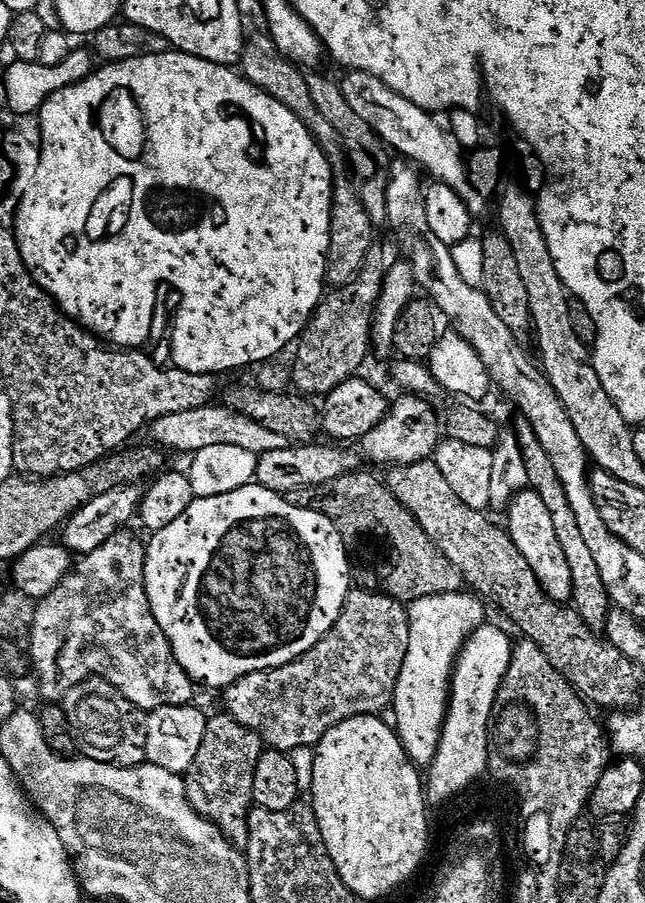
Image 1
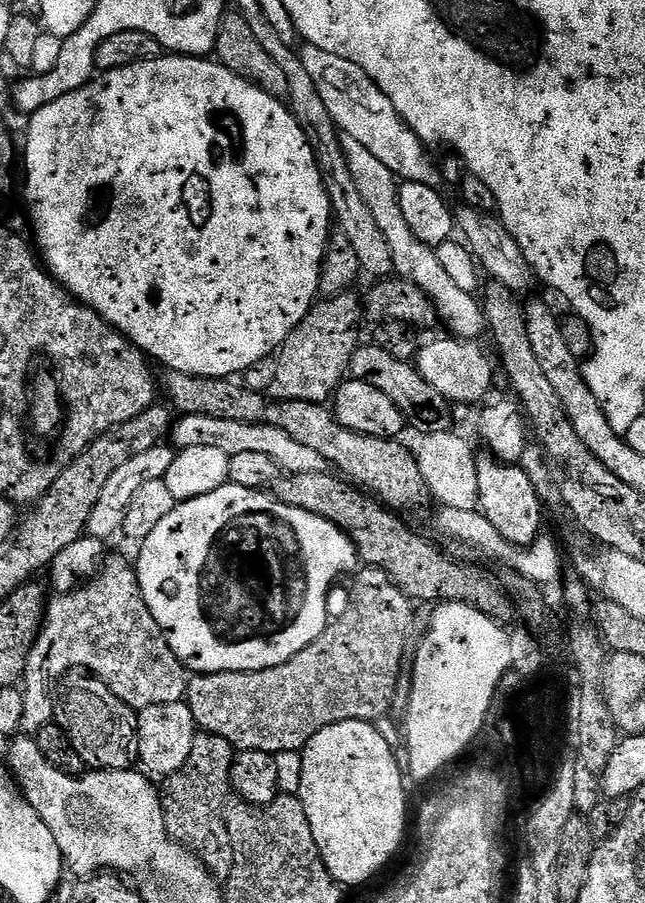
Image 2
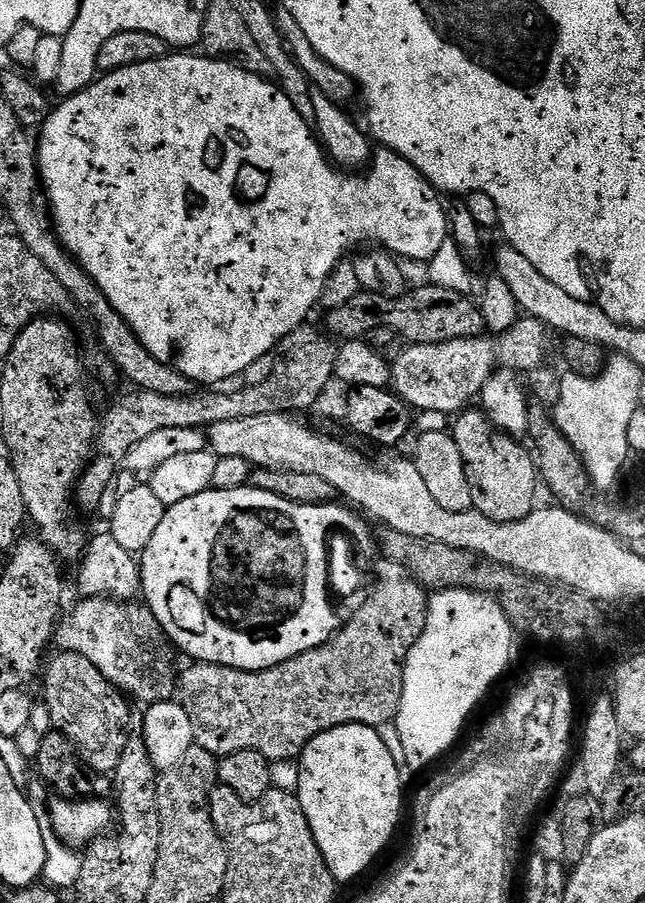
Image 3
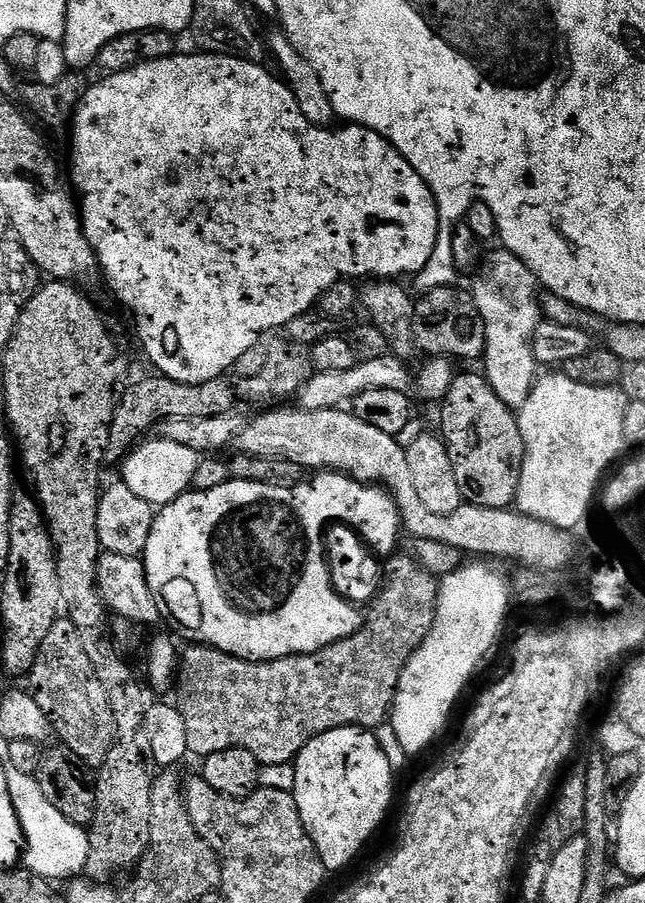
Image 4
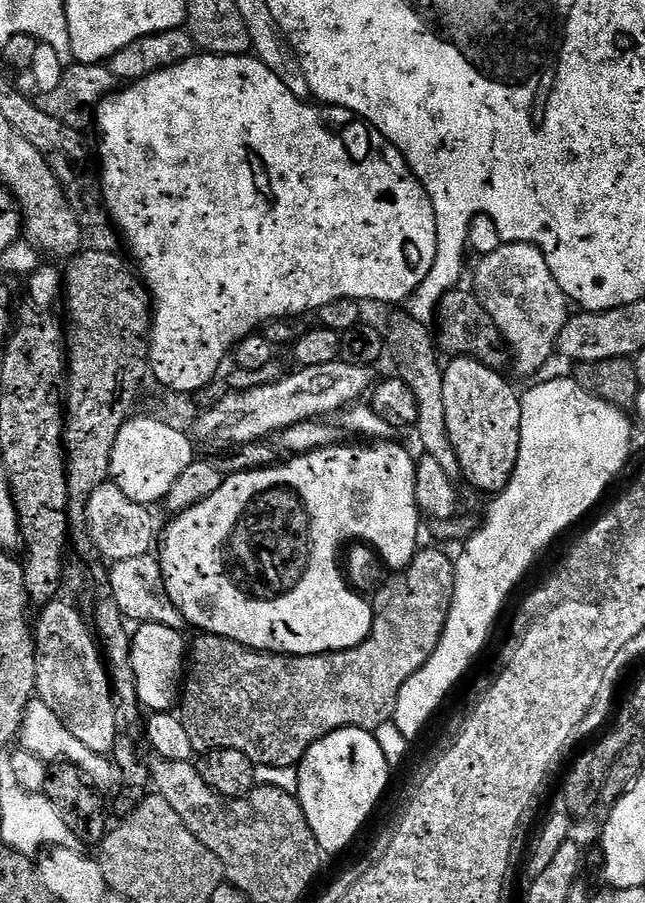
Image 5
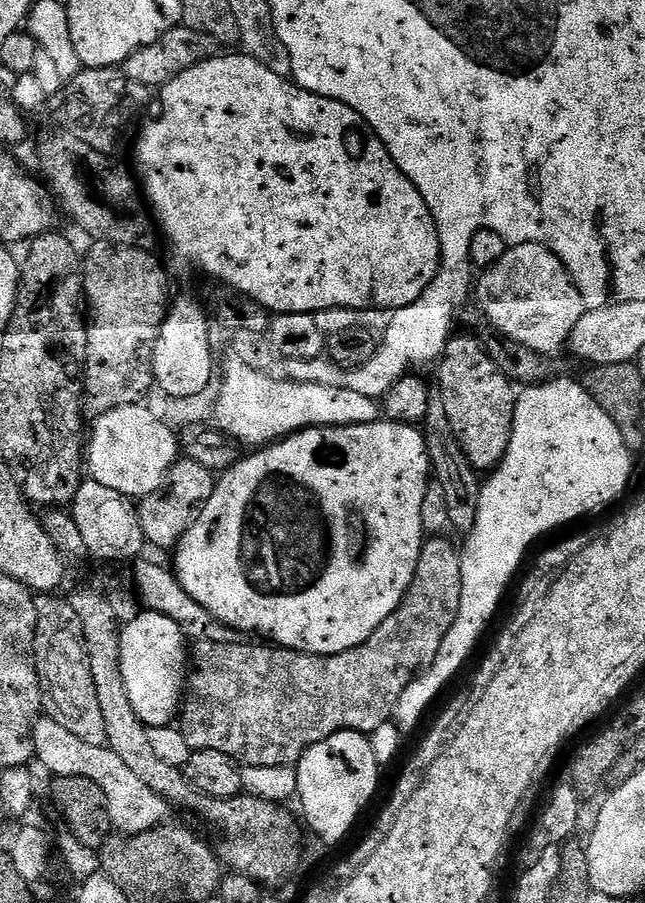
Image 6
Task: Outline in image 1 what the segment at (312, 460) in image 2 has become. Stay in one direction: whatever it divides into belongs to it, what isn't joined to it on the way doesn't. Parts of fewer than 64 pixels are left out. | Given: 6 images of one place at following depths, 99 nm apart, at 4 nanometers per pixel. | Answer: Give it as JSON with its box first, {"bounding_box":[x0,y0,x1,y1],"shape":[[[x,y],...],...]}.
{"bounding_box":[150,406,289,454],"shape":[[[209,406],[198,410],[186,410],[182,414],[166,414],[166,418],[151,421],[150,433],[161,449],[195,454],[206,450],[206,446],[242,446],[257,454],[289,447],[288,440],[274,430],[266,430],[258,422],[223,406]]]}

